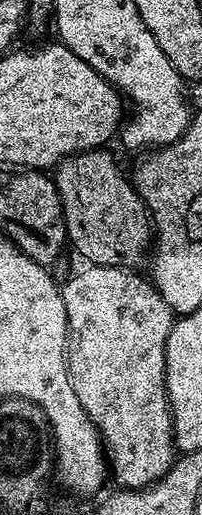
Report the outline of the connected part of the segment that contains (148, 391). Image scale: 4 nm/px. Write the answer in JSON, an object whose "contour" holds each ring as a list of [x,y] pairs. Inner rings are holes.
{"contour":[[[89,264],[88,269],[76,273],[68,282],[63,282],[60,294],[66,307],[66,323],[68,324],[68,339],[66,342],[66,356],[68,358],[68,378],[74,387],[74,395],[78,395],[78,403],[86,411],[86,415],[92,421],[92,425],[100,432],[100,439],[104,443],[106,460],[110,466],[110,477],[117,481],[120,489],[140,489],[144,485],[152,485],[166,471],[170,471],[172,462],[178,456],[176,442],[172,435],[172,409],[168,405],[168,392],[164,382],[164,356],[166,355],[166,339],[172,330],[174,314],[172,308],[162,299],[162,295],[156,290],[155,285],[147,276],[139,277],[136,271],[119,265],[94,265]]]}

